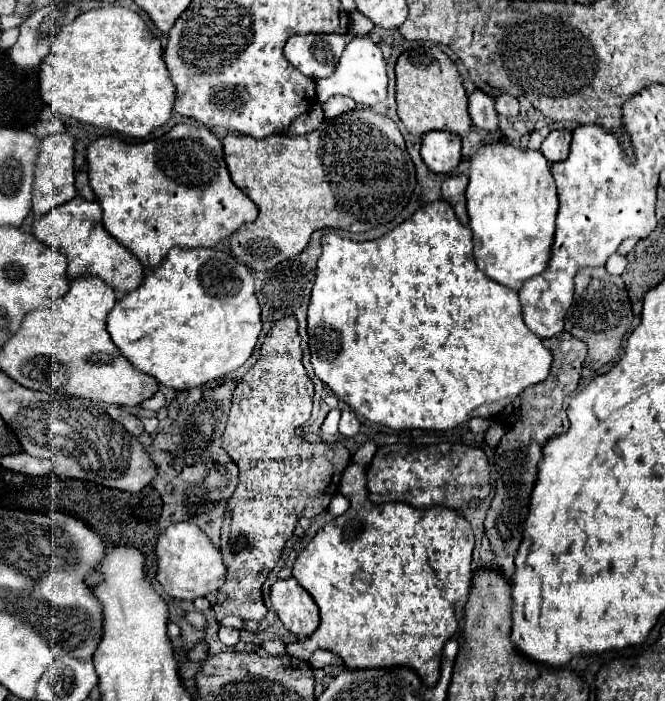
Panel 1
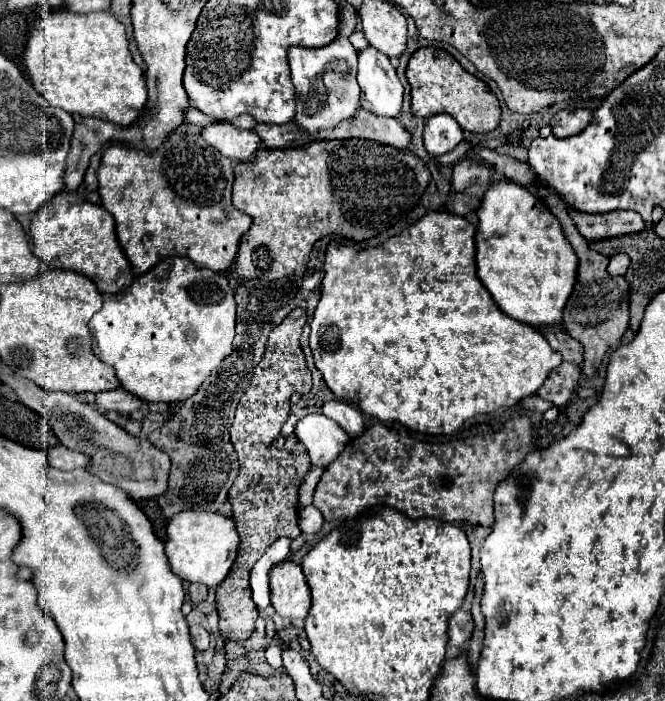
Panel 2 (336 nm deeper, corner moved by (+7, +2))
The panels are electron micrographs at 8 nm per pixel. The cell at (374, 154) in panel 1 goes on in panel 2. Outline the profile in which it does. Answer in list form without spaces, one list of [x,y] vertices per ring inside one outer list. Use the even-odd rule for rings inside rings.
[[[322,140],[306,148],[260,150],[254,164],[234,166],[232,204],[252,218],[250,230],[244,234],[236,272],[242,280],[280,280],[286,276],[302,278],[316,240],[326,234],[338,234],[354,242],[370,240],[402,220],[422,198],[430,184],[428,166],[410,150],[396,150],[374,144],[372,140]]]

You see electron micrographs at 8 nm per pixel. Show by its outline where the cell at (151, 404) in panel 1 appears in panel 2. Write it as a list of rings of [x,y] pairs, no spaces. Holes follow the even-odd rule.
[[[116,388],[116,390],[108,390],[108,392],[98,392],[96,394],[96,402],[94,402],[102,412],[120,412],[120,414],[132,414],[134,410],[140,408],[140,400],[136,400],[136,396],[132,396],[130,392],[124,392],[124,388]]]

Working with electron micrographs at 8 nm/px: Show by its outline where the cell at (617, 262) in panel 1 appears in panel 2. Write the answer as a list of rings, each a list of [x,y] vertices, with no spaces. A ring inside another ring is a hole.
[[[616,254],[610,258],[608,272],[610,272],[610,276],[624,276],[628,266],[630,266],[630,258],[626,254]]]

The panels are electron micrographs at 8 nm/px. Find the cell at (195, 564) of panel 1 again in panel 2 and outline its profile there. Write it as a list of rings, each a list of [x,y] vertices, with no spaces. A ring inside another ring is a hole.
[[[184,510],[172,516],[166,536],[166,556],[172,570],[186,582],[200,582],[206,586],[218,586],[230,572],[236,550],[238,550],[238,530],[232,516],[206,510]]]

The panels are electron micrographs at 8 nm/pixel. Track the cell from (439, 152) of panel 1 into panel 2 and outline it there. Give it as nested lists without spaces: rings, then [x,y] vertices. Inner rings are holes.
[[[436,114],[426,120],[424,148],[428,150],[430,156],[446,154],[462,140],[464,140],[464,130],[450,114]]]

